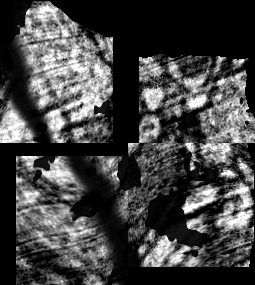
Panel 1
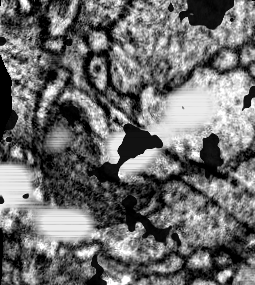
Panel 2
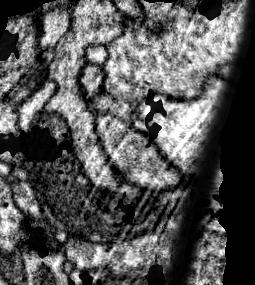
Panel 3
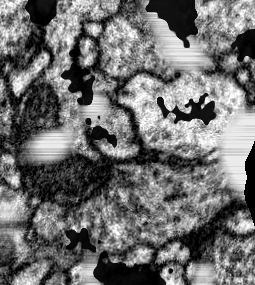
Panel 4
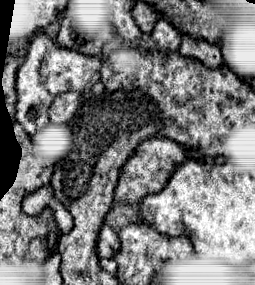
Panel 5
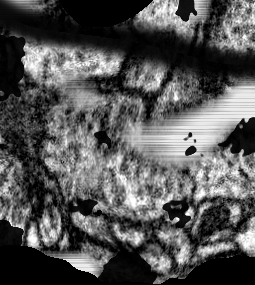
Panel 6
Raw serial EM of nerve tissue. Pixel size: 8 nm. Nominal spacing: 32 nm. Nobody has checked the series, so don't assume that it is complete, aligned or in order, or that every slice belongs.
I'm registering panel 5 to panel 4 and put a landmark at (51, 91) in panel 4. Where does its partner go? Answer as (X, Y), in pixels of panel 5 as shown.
(81, 196)

